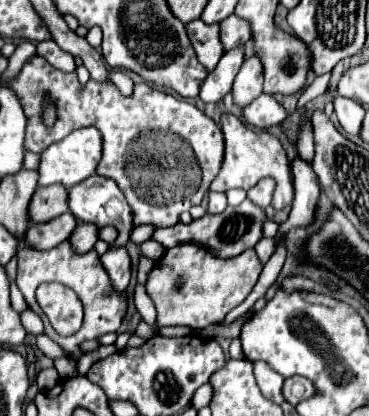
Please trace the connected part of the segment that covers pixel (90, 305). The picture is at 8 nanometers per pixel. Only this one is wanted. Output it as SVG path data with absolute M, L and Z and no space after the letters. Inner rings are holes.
M62 242L62 244L58 244L56 248L52 248L48 252L34 250L34 248L22 248L22 252L18 252L18 278L16 278L16 284L22 290L22 296L26 298L28 306L42 318L44 328L46 328L46 336L50 336L54 342L58 342L64 350L70 350L74 360L78 360L82 356L82 350L78 348L80 342L94 340L94 338L104 336L108 332L116 332L120 328L120 324L122 324L124 314L126 314L126 296L114 292L114 288L110 284L110 278L104 272L100 256L96 254L96 250L90 250L86 254L74 254L68 242ZM42 282L62 282L64 286L72 288L78 294L78 298L82 300L82 304L84 304L84 322L82 322L82 328L76 334L72 334L68 338L62 338L48 324L48 318L44 316L44 312L38 306L36 296L34 296L38 284L42 284Z

